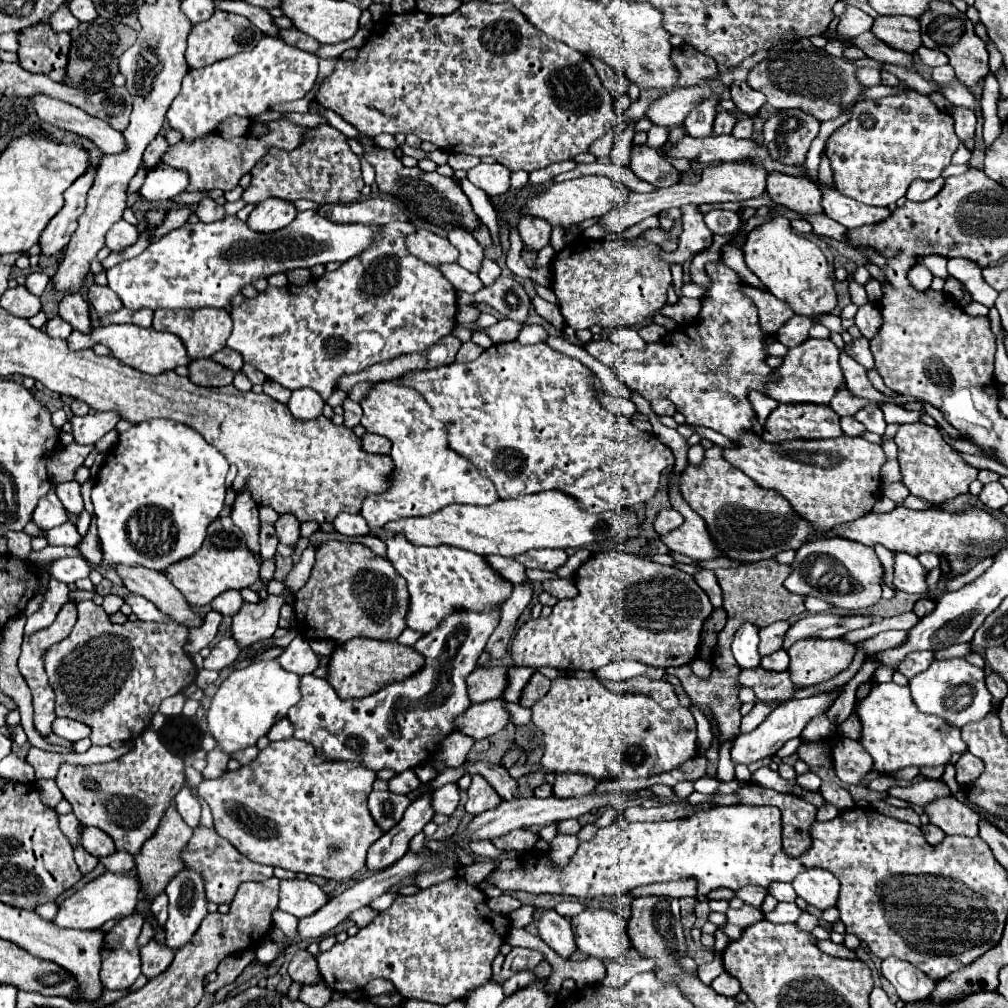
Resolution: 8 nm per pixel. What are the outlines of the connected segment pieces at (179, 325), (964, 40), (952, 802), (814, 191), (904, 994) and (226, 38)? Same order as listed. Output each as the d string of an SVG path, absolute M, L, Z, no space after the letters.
M156 309L154 313L154 325L156 331L172 331L182 339L182 343L188 349L190 359L198 357L210 357L216 351L220 351L232 331L232 319L226 309L200 309L192 313L192 309Z
M932 1L928 13L924 13L924 17L920 17L918 21L920 21L920 27L922 27L922 45L928 47L928 49L938 49L938 51L946 53L948 59L950 59L950 65L956 71L956 77L964 85L972 87L972 85L976 85L980 79L984 79L990 73L986 45L974 33L974 25L966 17L966 13L960 13L952 3Z
M952 795L932 801L930 805L924 807L924 811L930 817L930 823L938 825L944 831L944 835L966 835L966 837L978 835L980 815L976 815L976 811L968 809Z
M768 173L766 191L772 201L796 211L798 215L822 213L820 187L806 177Z
M896 957L882 961L882 975L896 987L902 1001L926 999L936 985L936 981L922 973L918 967Z
M214 11L214 15L200 25L194 25L188 37L188 49L186 49L186 61L190 69L200 69L206 65L212 65L214 61L222 61L226 57L232 57L242 51L252 51L252 47L262 39L260 29L256 29L250 21L246 21L240 15Z

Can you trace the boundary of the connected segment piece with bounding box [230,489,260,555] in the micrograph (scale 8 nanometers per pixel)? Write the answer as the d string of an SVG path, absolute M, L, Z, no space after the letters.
M240 489L240 493L236 493L236 501L232 505L230 517L234 525L240 527L242 533L246 535L246 541L252 553L258 555L258 533L260 533L258 505L252 501L252 495L248 493L248 489Z

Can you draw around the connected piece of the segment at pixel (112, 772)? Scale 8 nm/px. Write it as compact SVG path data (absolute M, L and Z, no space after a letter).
M146 729L134 743L134 751L116 761L84 767L62 763L56 775L56 785L72 805L78 821L102 829L112 837L116 851L130 855L136 855L144 841L156 833L164 811L186 783L184 761L160 743L156 731Z

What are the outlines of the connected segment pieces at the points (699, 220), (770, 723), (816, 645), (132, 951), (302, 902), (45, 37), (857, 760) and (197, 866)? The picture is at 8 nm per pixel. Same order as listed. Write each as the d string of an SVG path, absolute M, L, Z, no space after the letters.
M684 205L682 211L686 213L682 217L682 235L678 249L674 253L660 252L660 259L668 265L684 265L688 263L696 253L708 249L712 245L712 233L704 223L704 215L698 211L696 205Z
M832 693L832 695L814 695L814 697L808 697L808 699L792 699L788 703L782 703L778 705L762 725L758 725L754 731L750 733L742 733L734 739L732 743L732 749L730 749L730 759L734 765L750 765L754 761L760 761L764 757L772 757L788 739L794 739L794 737L800 737L802 729L808 725L808 721L820 713L824 713L824 709L828 707L828 703L832 699L836 699L838 693Z
M808 639L796 641L788 649L792 681L800 687L810 687L832 679L852 663L856 645L844 639Z
M134 913L132 917L120 919L104 937L104 949L102 949L102 967L100 967L100 979L104 989L128 989L140 975L140 955L138 955L138 935L142 931L144 919Z
M308 879L280 881L278 909L302 919L316 913L322 905L326 905L326 895L316 883Z
M36 23L18 33L18 65L30 73L44 73L54 81L66 75L70 33L52 33L48 23Z
M838 737L832 741L834 771L842 783L862 785L866 774L872 771L873 759L866 749L848 737Z
M198 827L184 847L180 855L182 863L186 869L192 869L204 877L204 891L208 901L214 901L216 905L220 903L230 903L238 885L244 881L264 881L272 877L272 867L268 865L258 865L254 861L248 861L242 853L232 847L226 839L220 837L214 829Z

